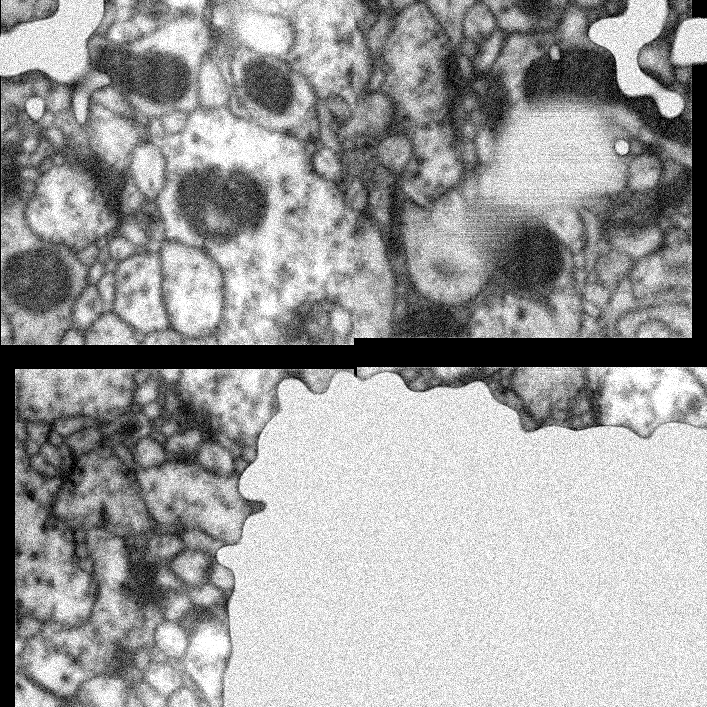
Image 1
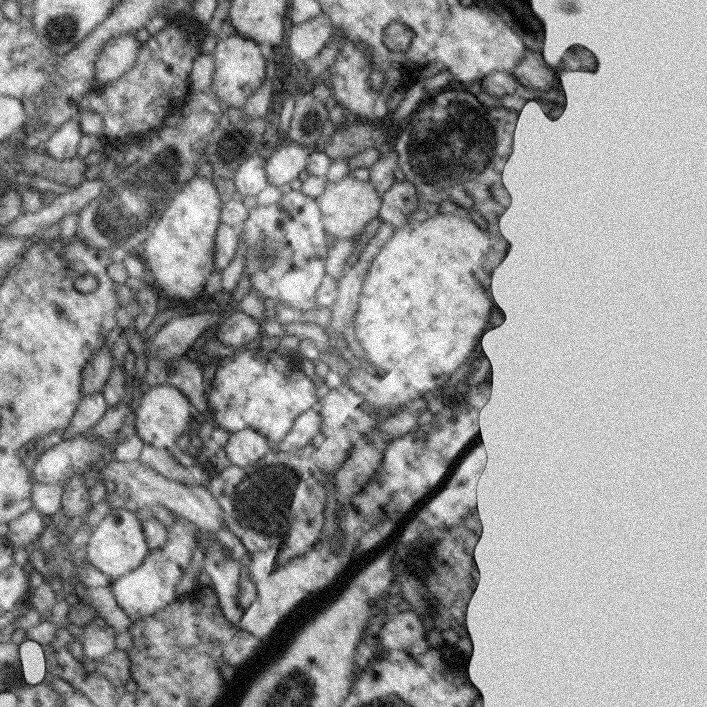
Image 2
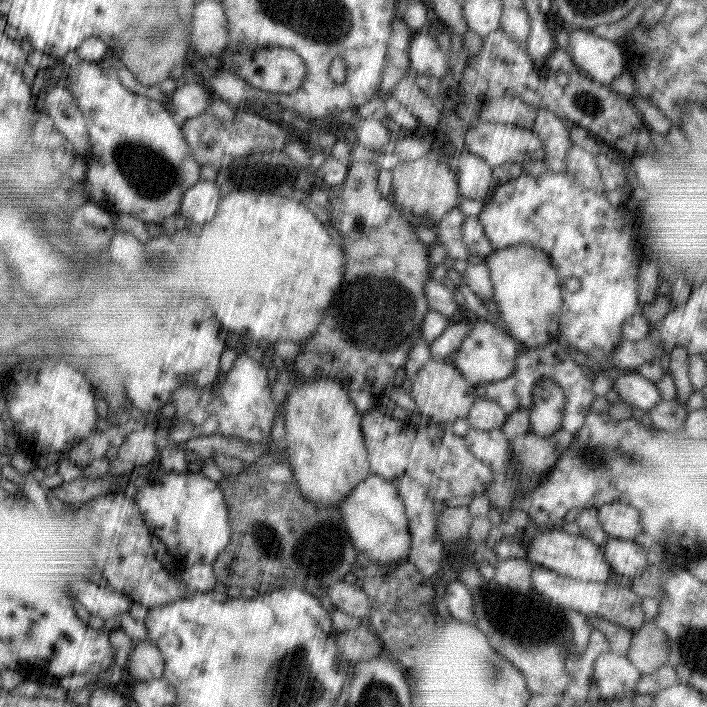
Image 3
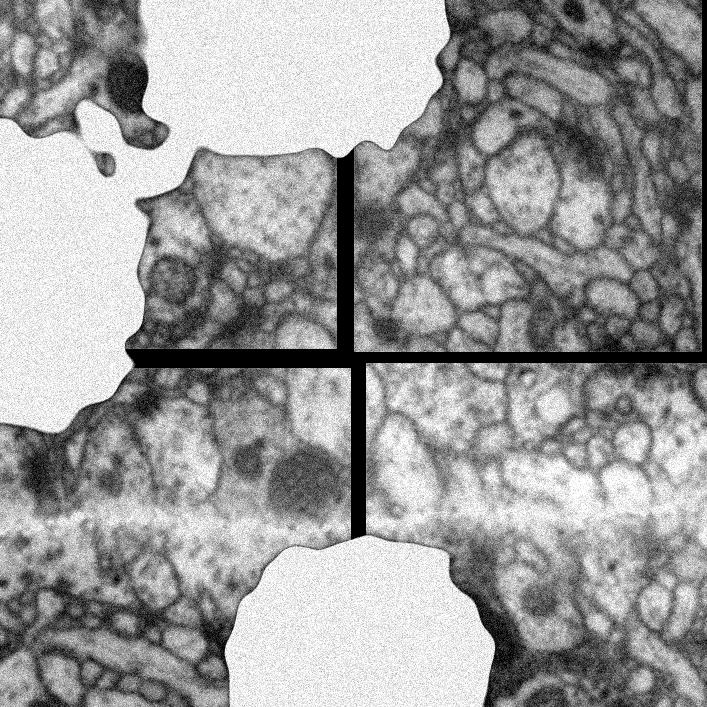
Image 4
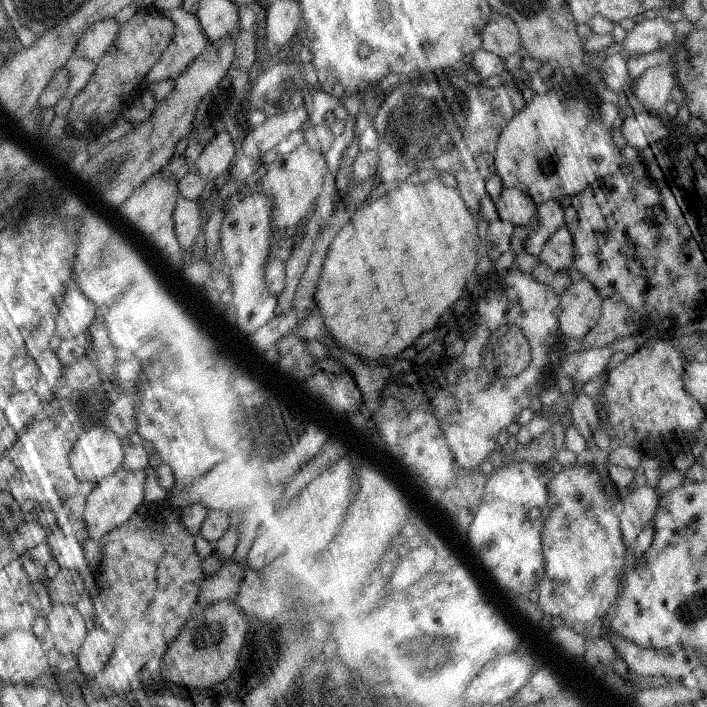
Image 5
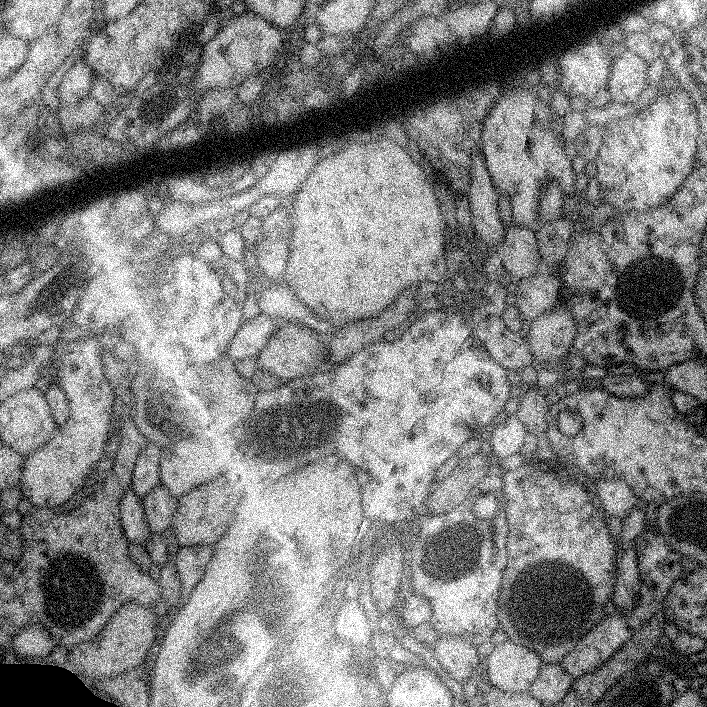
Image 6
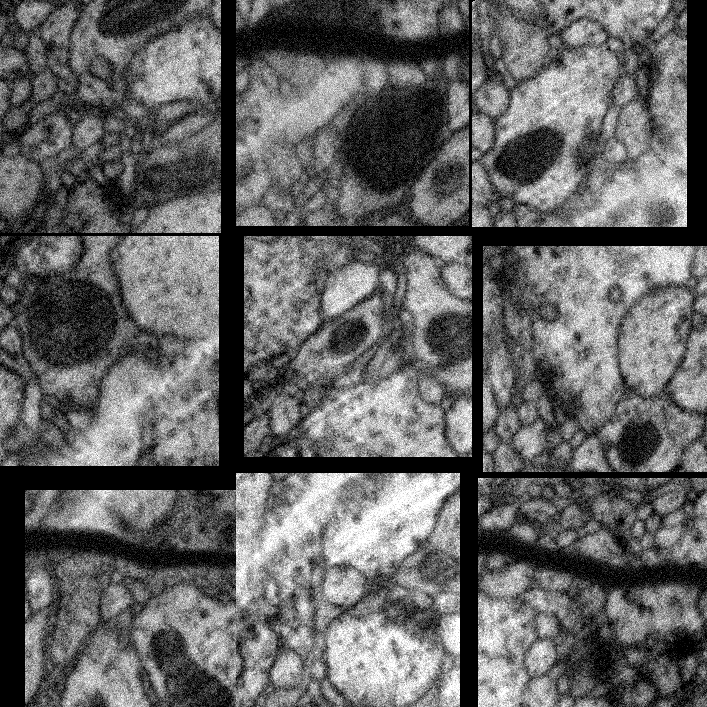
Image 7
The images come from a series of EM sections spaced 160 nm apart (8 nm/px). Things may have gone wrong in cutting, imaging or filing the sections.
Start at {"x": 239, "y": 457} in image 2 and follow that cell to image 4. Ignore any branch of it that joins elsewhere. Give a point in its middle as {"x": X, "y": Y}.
{"x": 480, "y": 326}

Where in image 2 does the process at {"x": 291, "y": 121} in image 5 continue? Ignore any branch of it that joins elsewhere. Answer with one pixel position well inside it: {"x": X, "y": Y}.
{"x": 286, "y": 161}

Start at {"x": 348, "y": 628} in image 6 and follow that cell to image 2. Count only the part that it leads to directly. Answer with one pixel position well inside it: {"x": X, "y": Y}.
{"x": 405, "y": 628}

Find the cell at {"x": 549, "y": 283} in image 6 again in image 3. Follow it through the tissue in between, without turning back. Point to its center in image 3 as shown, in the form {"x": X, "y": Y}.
{"x": 126, "y": 250}

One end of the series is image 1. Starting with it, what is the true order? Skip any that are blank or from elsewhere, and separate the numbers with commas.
1, 7, 3, 4, 5, 2, 6

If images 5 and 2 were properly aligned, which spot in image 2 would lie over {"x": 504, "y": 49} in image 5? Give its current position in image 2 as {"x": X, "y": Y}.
{"x": 521, "y": 74}

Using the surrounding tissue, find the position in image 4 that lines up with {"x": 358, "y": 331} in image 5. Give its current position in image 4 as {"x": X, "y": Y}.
{"x": 309, "y": 241}

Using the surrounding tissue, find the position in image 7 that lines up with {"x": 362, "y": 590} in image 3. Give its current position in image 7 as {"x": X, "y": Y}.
{"x": 116, "y": 590}

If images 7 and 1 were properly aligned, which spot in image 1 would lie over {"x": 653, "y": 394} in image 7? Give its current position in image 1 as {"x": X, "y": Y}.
{"x": 185, "y": 325}

